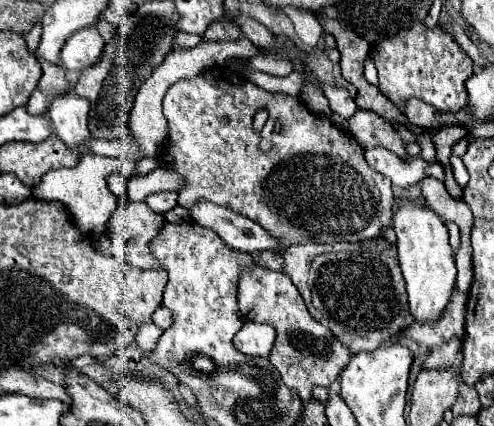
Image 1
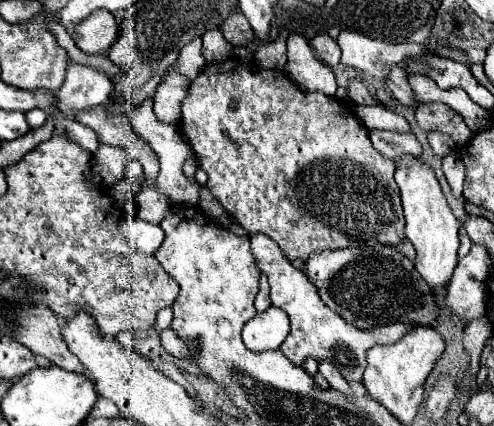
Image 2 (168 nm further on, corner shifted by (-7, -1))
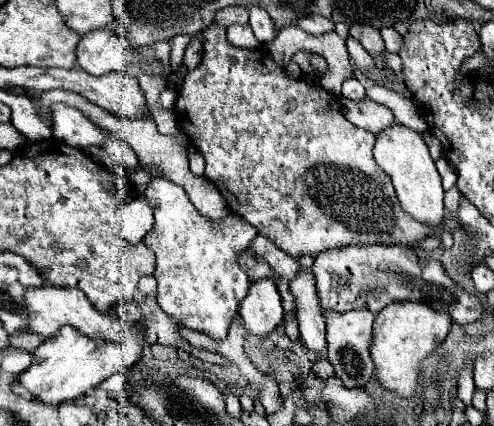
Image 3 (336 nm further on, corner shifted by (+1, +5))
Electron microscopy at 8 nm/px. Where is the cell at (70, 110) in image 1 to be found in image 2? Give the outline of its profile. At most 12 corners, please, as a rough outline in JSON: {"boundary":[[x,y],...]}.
{"boundary":[[70,64],[58,106],[68,120],[108,102],[112,82]]}

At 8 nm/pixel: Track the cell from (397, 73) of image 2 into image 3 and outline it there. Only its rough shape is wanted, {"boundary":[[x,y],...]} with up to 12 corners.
{"boundary":[[350,24],[350,34],[374,56],[384,52],[380,30]]}

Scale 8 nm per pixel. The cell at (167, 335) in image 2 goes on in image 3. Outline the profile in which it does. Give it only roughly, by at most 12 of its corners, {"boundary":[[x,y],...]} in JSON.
{"boundary":[[182,328],[180,334],[194,346],[214,350],[218,340],[192,328]]}

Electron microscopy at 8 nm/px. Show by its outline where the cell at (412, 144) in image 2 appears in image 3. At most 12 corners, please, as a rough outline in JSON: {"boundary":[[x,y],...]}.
{"boundary":[[340,96],[344,116],[378,134],[392,126],[392,110],[370,100]]}

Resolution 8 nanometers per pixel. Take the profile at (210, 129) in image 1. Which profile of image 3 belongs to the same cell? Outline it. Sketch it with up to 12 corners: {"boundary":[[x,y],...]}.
{"boundary":[[202,34],[176,122],[292,258],[414,246],[340,100]]}

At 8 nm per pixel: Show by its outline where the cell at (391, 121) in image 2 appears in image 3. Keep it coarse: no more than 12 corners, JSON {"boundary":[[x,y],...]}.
{"boundary":[[356,78],[342,82],[342,96],[362,100],[366,90]]}

